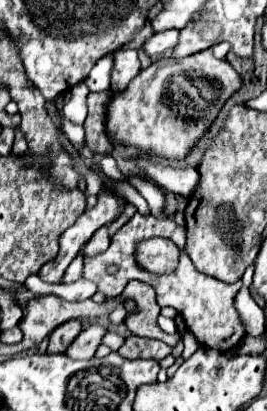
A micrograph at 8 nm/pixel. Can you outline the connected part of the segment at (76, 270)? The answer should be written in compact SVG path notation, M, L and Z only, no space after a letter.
M82 253L70 263L70 267L66 269L64 277L62 277L62 283L74 283L82 277Z

